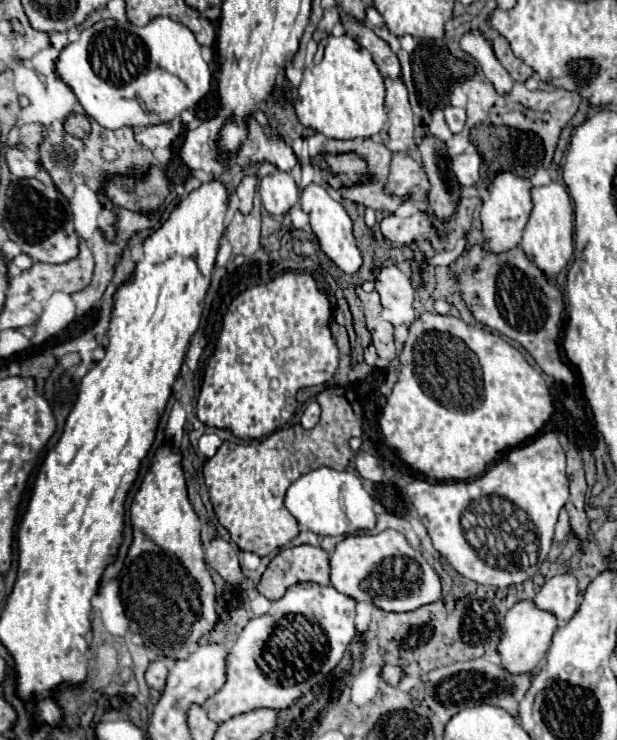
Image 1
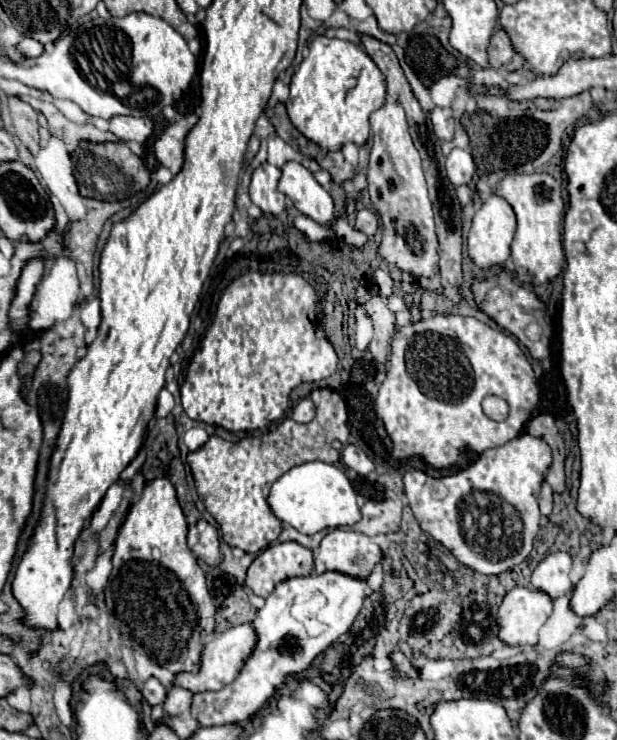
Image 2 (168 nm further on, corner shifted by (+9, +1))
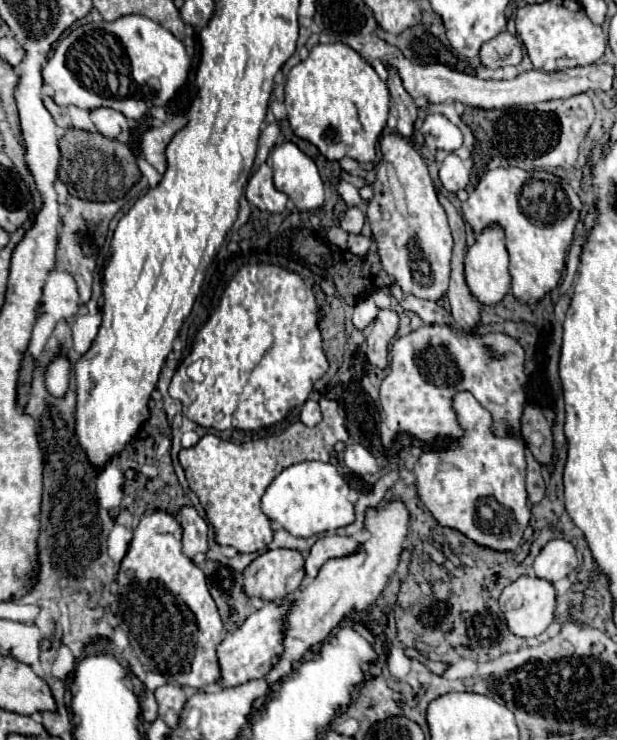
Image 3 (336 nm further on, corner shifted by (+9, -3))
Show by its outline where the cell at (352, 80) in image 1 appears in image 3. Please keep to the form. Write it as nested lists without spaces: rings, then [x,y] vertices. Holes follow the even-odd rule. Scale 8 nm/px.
[[[317,44],[309,58],[291,68],[285,84],[285,106],[293,132],[319,148],[327,160],[353,158],[373,162],[377,142],[387,126],[389,90],[367,64],[347,44]]]

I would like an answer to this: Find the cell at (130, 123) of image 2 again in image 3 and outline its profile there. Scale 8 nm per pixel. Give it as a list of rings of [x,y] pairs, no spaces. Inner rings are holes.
[[[95,108],[89,112],[93,124],[97,126],[99,134],[107,136],[107,138],[117,138],[121,132],[129,130],[129,122],[127,118],[111,108]]]

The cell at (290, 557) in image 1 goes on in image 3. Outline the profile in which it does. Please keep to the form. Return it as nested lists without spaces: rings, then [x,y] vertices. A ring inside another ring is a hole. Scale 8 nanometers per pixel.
[[[267,550],[243,570],[243,590],[249,598],[281,600],[299,588],[303,576],[303,556],[297,550]]]

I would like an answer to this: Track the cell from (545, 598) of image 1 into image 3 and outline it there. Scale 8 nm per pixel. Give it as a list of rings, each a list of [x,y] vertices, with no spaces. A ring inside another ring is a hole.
[[[563,538],[549,540],[533,562],[535,576],[547,578],[549,582],[557,582],[565,578],[571,570],[577,568],[577,554],[571,542]]]

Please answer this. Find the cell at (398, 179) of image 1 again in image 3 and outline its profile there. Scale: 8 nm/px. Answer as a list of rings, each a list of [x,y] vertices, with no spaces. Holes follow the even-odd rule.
[[[385,134],[381,138],[381,152],[383,160],[377,168],[373,198],[367,208],[367,220],[379,248],[381,264],[387,274],[393,276],[393,284],[397,284],[403,294],[439,302],[447,292],[451,272],[453,238],[447,214],[439,204],[425,160],[409,140]]]

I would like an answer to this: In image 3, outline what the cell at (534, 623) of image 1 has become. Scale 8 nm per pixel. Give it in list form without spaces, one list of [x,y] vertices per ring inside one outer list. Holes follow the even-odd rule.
[[[519,576],[515,582],[511,582],[499,598],[499,606],[507,618],[507,624],[511,626],[511,632],[523,638],[539,636],[549,628],[549,624],[555,618],[555,588],[551,582],[535,576]]]

